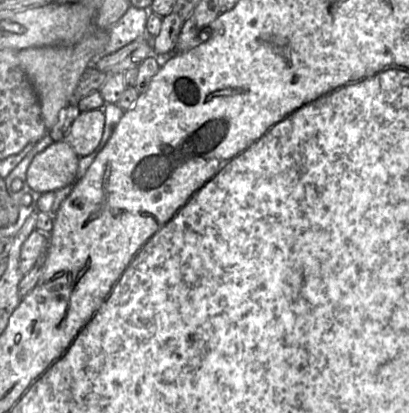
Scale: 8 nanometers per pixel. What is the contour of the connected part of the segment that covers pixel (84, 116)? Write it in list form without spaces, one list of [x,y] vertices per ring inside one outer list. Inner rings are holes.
[[[104,109],[81,112],[73,122],[65,140],[79,157],[90,155],[99,145],[104,133]]]

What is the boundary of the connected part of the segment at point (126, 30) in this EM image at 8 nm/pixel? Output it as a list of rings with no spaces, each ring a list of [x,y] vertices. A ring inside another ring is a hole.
[[[130,5],[126,13],[107,30],[109,41],[102,52],[103,55],[113,54],[136,39],[144,37],[149,10]]]

